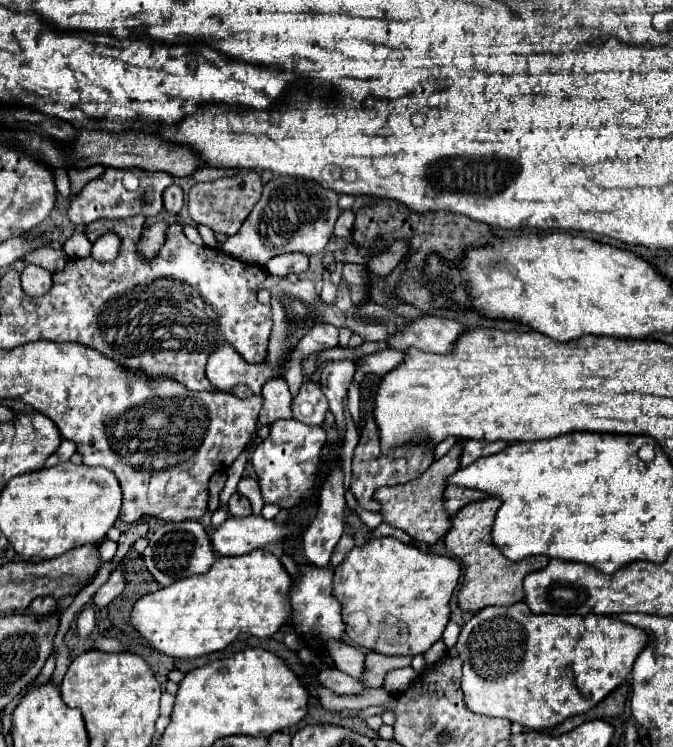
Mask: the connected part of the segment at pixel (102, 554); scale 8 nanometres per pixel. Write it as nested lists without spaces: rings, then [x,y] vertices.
[[[103,539],[103,541],[101,541],[101,545],[99,545],[99,561],[101,561],[101,563],[99,563],[99,569],[101,569],[103,563],[107,563],[107,561],[113,559],[115,551],[117,551],[117,543],[113,543],[113,541],[109,541],[109,539]]]

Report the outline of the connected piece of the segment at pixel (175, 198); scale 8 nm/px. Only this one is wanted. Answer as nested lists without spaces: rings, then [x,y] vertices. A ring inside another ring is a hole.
[[[171,185],[165,191],[163,201],[165,201],[165,211],[177,215],[181,211],[181,207],[183,207],[183,191],[181,191],[181,187],[179,185]]]

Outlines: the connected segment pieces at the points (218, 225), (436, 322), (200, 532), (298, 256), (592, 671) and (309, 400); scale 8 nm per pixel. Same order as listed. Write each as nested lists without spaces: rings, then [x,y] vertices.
[[[243,171],[237,177],[223,177],[207,183],[195,183],[189,191],[189,215],[195,223],[207,225],[215,233],[235,235],[247,215],[251,213],[253,205],[259,201],[263,191],[261,175],[255,171]]]
[[[419,317],[411,327],[389,339],[391,349],[407,351],[417,347],[429,353],[451,353],[457,337],[465,333],[465,327],[453,319]]]
[[[181,521],[181,523],[163,523],[157,531],[153,531],[149,545],[143,551],[143,559],[155,581],[165,587],[185,577],[207,573],[215,561],[215,553],[211,551],[211,543],[207,541],[207,531],[203,529],[201,523]]]
[[[287,253],[287,255],[279,255],[279,257],[273,257],[269,263],[267,263],[267,269],[271,275],[279,275],[279,277],[285,277],[285,275],[299,275],[303,273],[305,269],[309,267],[309,259],[307,255],[303,253]]]
[[[527,603],[509,607],[485,607],[463,625],[455,645],[463,661],[461,689],[465,705],[485,717],[505,717],[527,729],[547,729],[563,723],[567,717],[585,713],[619,687],[647,645],[647,631],[625,625],[609,615],[555,615],[531,613]]]
[[[313,381],[303,383],[299,395],[293,399],[293,417],[305,425],[321,425],[325,413],[329,411],[327,397],[321,393],[321,387]]]

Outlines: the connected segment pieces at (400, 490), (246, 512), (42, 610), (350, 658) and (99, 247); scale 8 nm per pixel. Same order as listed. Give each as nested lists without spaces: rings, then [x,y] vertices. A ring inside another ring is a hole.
[[[455,443],[447,451],[447,455],[433,461],[431,467],[425,473],[421,473],[415,481],[409,481],[405,485],[377,489],[375,499],[383,505],[381,515],[385,517],[385,523],[389,523],[391,527],[403,529],[407,535],[427,545],[433,545],[441,537],[445,537],[445,533],[451,529],[451,517],[447,515],[443,507],[443,491],[447,487],[447,477],[451,477],[459,467],[461,467],[459,465],[459,443]]]
[[[233,493],[231,499],[227,503],[227,509],[231,516],[249,516],[252,514],[251,503],[247,497],[239,495],[239,493]]]
[[[37,597],[37,599],[33,599],[29,609],[35,615],[47,615],[47,613],[53,613],[55,607],[57,607],[57,603],[53,597]]]
[[[329,640],[327,646],[335,667],[360,681],[365,671],[365,654],[343,641]]]
[[[105,233],[93,243],[93,257],[101,261],[113,261],[117,251],[119,251],[119,237],[115,233]]]

